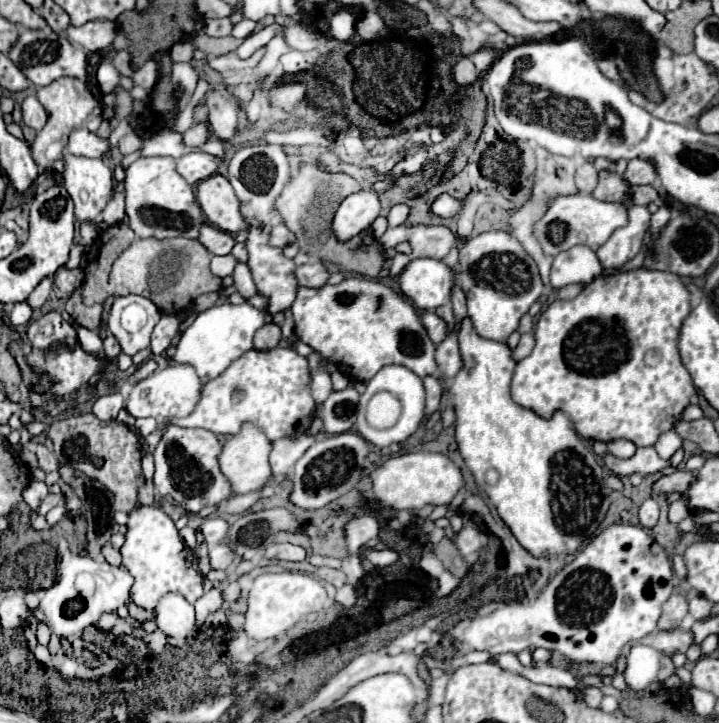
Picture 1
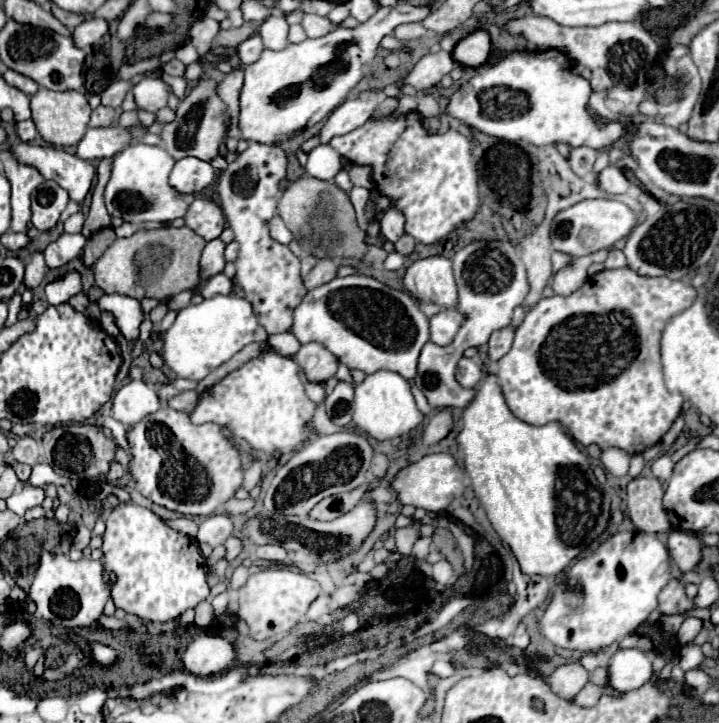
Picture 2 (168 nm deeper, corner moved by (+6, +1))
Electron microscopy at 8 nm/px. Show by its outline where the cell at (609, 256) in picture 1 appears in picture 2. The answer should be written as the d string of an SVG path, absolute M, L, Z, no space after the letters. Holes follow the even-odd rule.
M610 248L608 250L608 258L604 262L604 268L624 268L626 266L626 256L622 250Z

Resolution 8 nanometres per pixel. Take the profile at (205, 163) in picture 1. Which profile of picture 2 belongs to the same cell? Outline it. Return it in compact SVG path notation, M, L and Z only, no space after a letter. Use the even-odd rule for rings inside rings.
M188 156L174 164L170 174L170 186L174 186L184 194L198 194L212 184L214 176L216 170L212 168L210 162Z

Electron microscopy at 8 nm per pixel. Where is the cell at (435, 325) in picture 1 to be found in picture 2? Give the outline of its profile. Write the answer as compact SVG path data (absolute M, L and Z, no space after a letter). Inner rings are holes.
M444 308L430 318L430 340L438 346L448 346L460 328L462 314L456 308Z

